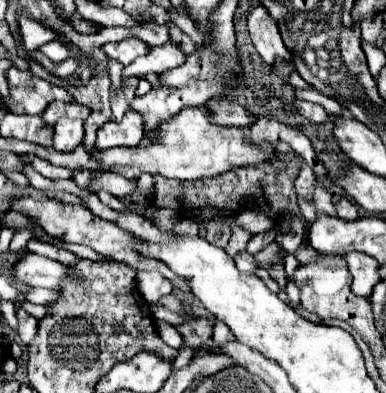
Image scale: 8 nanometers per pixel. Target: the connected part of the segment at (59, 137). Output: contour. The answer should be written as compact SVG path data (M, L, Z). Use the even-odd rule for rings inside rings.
M62 117L54 125L54 149L58 151L72 151L84 139L84 121L82 119L68 119Z

